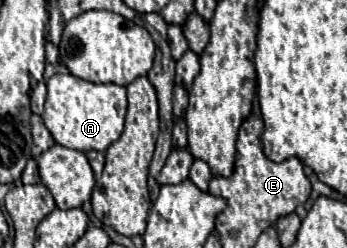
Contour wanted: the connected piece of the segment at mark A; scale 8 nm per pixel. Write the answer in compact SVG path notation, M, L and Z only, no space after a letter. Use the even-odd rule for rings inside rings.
M56 73L48 79L46 111L42 115L54 141L78 151L106 151L124 129L126 87L114 83L90 83L72 73Z

